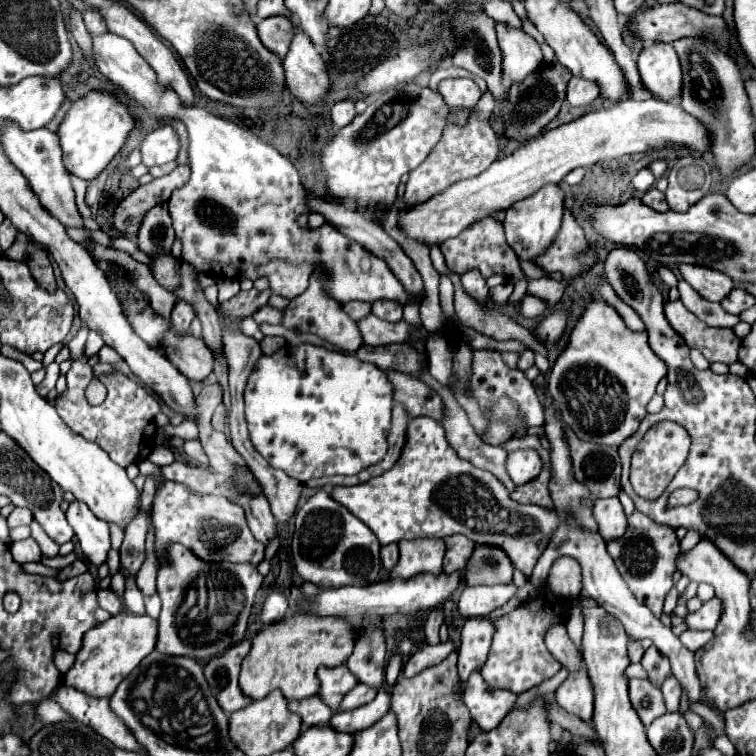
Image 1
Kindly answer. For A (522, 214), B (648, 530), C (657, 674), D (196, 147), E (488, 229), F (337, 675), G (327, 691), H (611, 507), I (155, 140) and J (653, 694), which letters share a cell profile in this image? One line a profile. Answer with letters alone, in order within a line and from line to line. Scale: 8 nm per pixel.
A
B
C
D
E
F G
H
I
J

